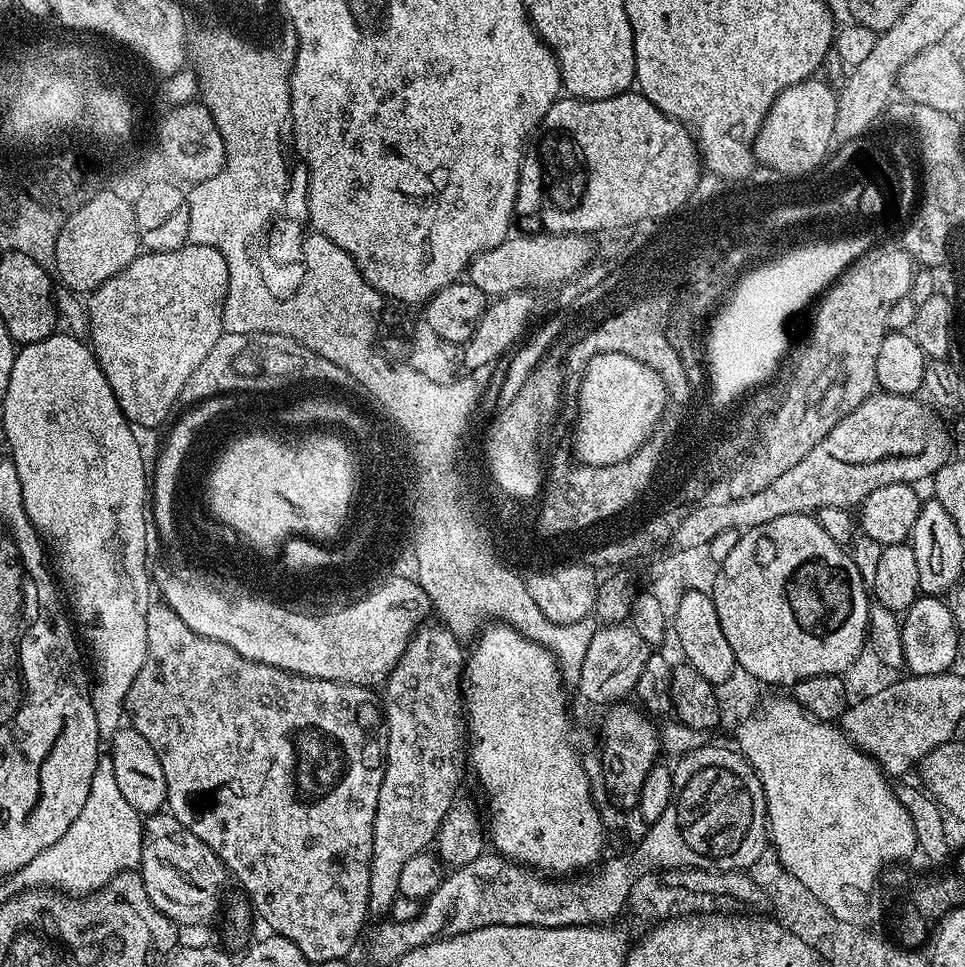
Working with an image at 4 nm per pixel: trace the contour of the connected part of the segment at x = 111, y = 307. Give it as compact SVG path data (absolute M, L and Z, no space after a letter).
M189 242L173 252L141 251L139 256L132 259L130 266L126 266L121 272L114 274L114 278L106 278L106 282L102 282L102 286L98 286L87 297L88 336L90 337L92 355L95 356L100 364L100 369L106 378L106 382L110 382L110 390L129 424L137 429L156 428L171 414L172 407L178 404L180 400L182 386L186 386L186 378L190 378L190 374L194 374L194 370L198 370L198 362L202 362L202 358L206 358L206 354L210 354L210 349L213 348L214 342L218 342L218 338L224 332L224 299L227 297L228 267L226 266L226 258L223 251L212 242L207 244Z

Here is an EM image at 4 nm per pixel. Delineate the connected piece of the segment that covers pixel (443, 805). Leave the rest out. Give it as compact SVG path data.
M439 623L432 624L429 628L421 627L419 631L409 640L404 647L404 653L400 661L392 668L386 683L383 685L384 700L382 696L382 743L384 745L384 773L382 784L378 790L378 806L372 823L372 857L368 867L368 914L369 917L384 918L392 911L392 903L400 895L398 890L398 878L402 874L402 866L414 858L414 854L425 851L435 841L436 834L442 826L442 818L451 810L453 804L457 803L456 791L460 788L460 779L466 776L466 709L464 707L464 694L462 691L462 673L466 663L466 652L463 652L461 641L458 640L445 626Z

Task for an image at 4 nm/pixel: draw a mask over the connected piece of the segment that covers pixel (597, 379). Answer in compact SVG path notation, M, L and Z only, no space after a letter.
M604 353L590 358L578 382L580 406L576 414L581 418L580 455L591 458L592 464L608 464L638 450L663 408L664 391L658 390L656 376L651 376L648 368L634 365L633 360Z

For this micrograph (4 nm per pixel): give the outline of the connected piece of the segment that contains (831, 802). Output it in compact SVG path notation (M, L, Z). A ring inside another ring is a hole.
M776 698L768 705L765 715L734 730L735 747L754 771L761 770L767 784L769 804L765 808L773 818L772 833L780 856L783 856L783 864L796 872L816 896L824 896L828 904L832 904L832 892L840 892L844 880L856 880L856 884L860 884L860 880L868 880L872 872L882 872L884 864L900 860L912 851L915 853L918 848L914 822L896 796L893 785L888 785L891 784L889 777L844 744L833 732L835 725L827 720L817 720L794 699ZM844 868L852 868L852 876L844 876Z

